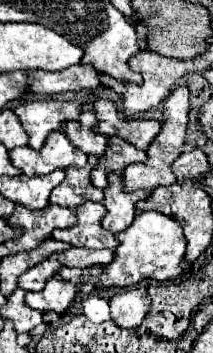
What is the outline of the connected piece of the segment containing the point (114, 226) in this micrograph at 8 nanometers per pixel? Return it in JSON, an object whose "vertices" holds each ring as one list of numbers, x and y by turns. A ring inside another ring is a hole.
{"vertices":[[109,173,107,181,109,181,109,185,105,187,105,203,103,203,107,209,107,215,103,217,101,225,105,229,109,229,111,233,119,233,133,223,135,213,137,213,135,203,139,199,145,199,147,193,143,193,143,191,127,193,121,185,121,177,115,173]]}

